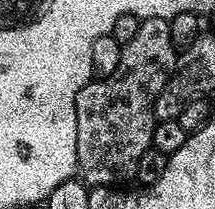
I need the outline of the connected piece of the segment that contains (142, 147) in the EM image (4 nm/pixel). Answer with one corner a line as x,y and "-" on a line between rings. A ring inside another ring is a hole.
149,16
141,19
138,26
138,32
133,39
122,47
122,58
118,58
118,67
115,68
114,74
109,76
102,76
99,78
89,79
86,86
82,86
82,90
78,90
76,95
76,121
78,122
78,158
76,163
78,165
79,175
82,177
85,184
89,186
116,186
121,182
120,180
132,180
136,175
136,167
138,166
138,158
142,158
142,154
146,154
146,150
152,147
152,131
156,125
156,99
158,94
164,87
167,86
168,80
174,75
176,70
176,61
178,59
178,49
174,46
174,42
170,38
170,26
168,20
163,20
157,16

